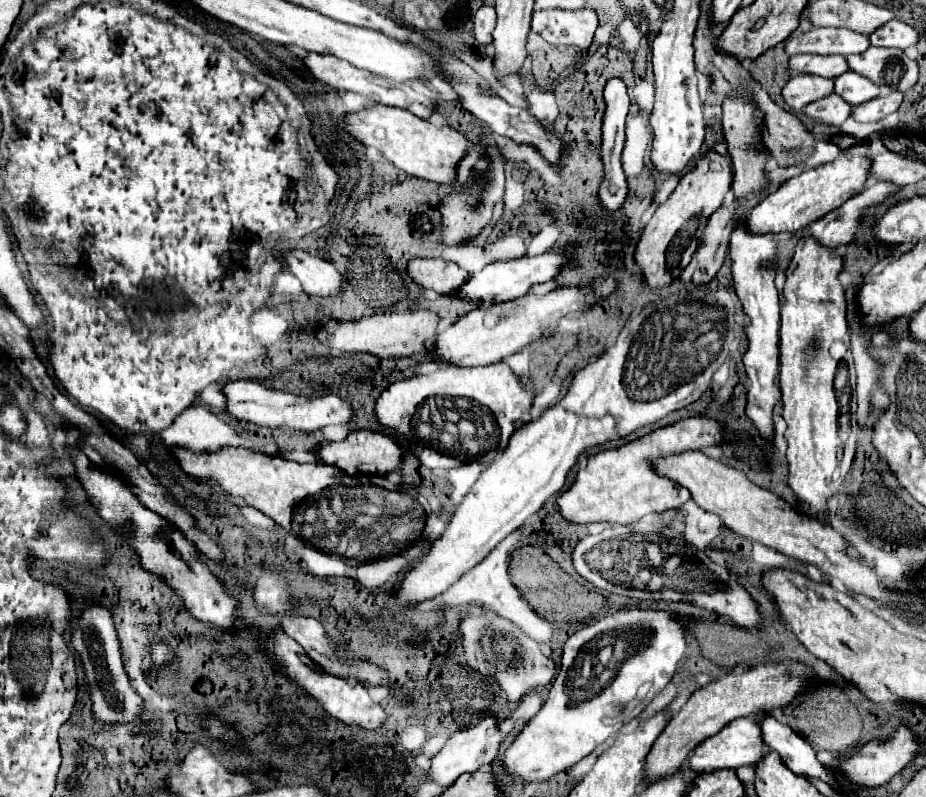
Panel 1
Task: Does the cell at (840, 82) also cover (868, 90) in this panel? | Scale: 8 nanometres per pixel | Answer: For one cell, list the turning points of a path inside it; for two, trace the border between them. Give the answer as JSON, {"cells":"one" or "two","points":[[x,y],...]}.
{"cells":"one","points":[[866,84]]}

